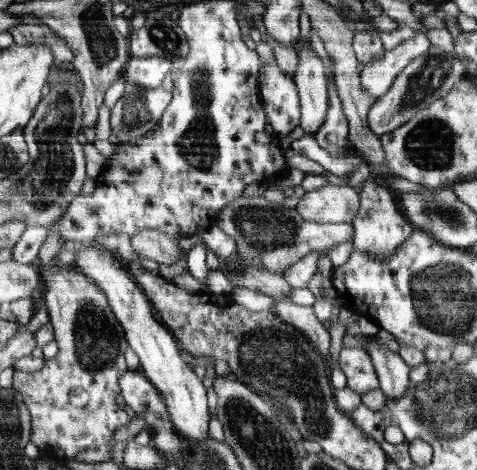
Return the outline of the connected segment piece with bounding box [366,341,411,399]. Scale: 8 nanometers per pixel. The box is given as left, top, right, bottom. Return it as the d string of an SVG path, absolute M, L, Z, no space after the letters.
M372 341L367 353L371 356L379 377L379 388L388 399L402 397L409 385L409 367L398 352Z

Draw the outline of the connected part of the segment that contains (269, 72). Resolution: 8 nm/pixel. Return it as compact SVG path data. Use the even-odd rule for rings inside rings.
M272 61L261 66L259 83L272 129L278 136L288 136L302 121L302 103L294 78Z

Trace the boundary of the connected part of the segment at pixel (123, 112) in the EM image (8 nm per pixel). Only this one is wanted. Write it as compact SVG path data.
M126 80L125 83L125 91L120 97L120 100L116 102L116 106L111 109L110 114L110 123L112 127L111 135L116 136L120 144L138 140L150 132L156 124L159 124L164 111L166 111L173 97L173 94L167 92L162 86L146 88L131 80Z

